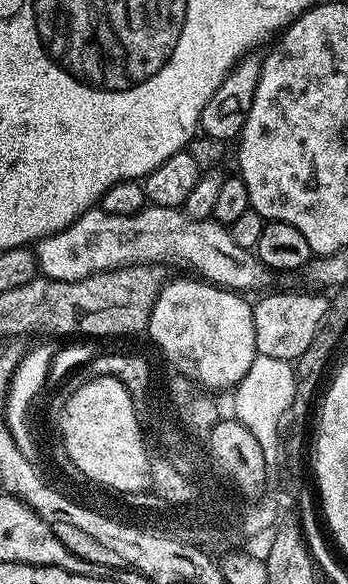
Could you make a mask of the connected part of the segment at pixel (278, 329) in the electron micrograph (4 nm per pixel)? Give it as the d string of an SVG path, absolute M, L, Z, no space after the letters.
M303 289L303 292L283 291L280 295L267 295L259 304L256 302L253 307L256 352L265 357L298 361L301 353L309 349L309 341L313 341L325 317L328 302L326 294L312 293L307 289Z

